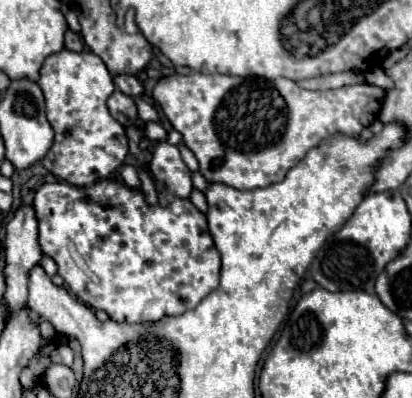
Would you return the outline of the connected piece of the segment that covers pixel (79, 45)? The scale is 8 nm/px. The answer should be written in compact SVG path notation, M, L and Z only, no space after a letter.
M68 30L66 32L66 48L72 50L72 52L82 52L84 50L84 42L82 42L82 38L76 32Z

